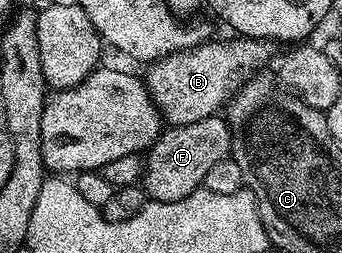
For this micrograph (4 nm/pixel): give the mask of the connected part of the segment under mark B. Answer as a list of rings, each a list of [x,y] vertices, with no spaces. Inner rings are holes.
[[[234,37],[231,43],[207,41],[190,51],[177,51],[155,59],[145,68],[144,82],[163,120],[171,127],[192,125],[204,117],[219,114],[229,98],[240,90],[274,55],[275,44],[268,39]]]

